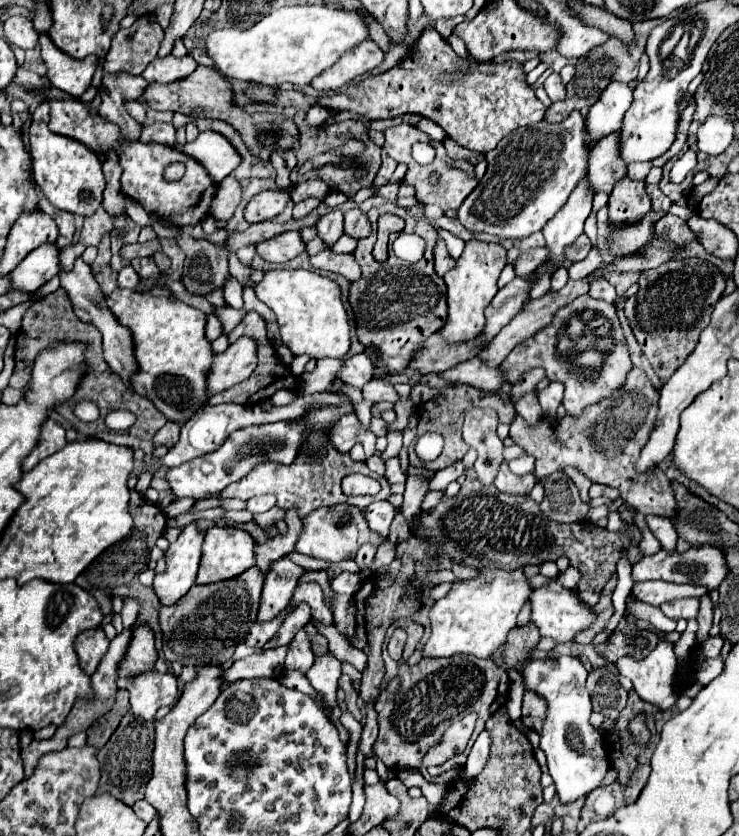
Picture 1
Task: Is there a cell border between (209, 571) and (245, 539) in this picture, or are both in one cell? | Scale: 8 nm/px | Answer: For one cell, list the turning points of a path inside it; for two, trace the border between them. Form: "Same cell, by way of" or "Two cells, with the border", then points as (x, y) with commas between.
Same cell, by way of (225, 548), (241, 545)

